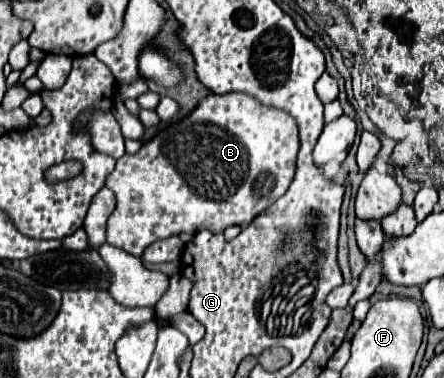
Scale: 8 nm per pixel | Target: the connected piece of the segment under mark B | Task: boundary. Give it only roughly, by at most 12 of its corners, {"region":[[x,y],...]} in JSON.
{"region":[[209,95],[123,155],[107,241],[249,225],[287,191],[299,131]]}

